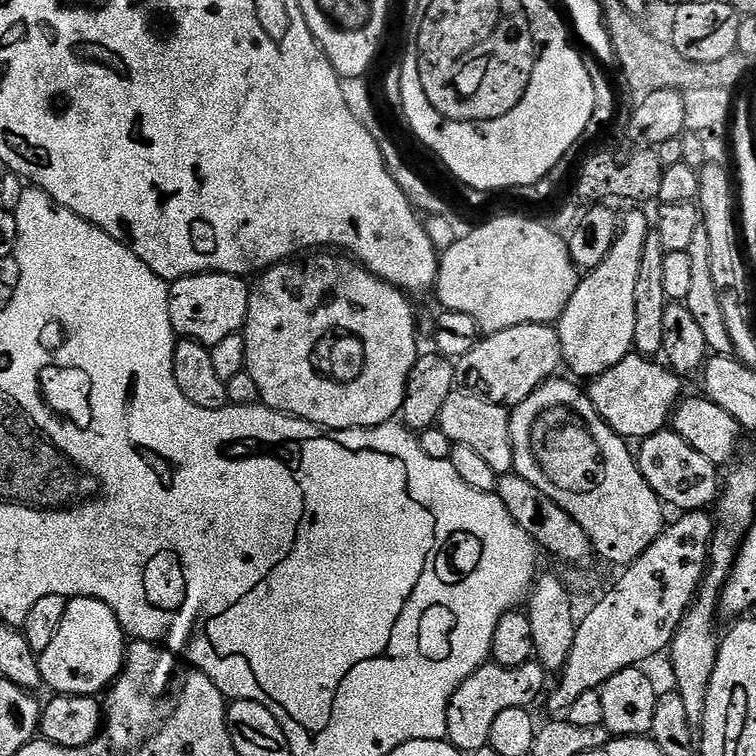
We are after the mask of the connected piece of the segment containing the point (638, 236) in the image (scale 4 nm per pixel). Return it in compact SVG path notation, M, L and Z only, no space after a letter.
M640 212L623 213L610 254L606 254L602 266L591 269L581 279L560 316L560 355L573 377L601 376L633 351L634 289L638 287L638 266L642 266L642 250L649 231L649 217L647 220Z

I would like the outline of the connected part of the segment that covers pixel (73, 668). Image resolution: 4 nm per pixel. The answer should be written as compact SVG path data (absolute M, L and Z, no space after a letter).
M73 596L66 606L62 626L58 626L58 634L54 634L50 646L46 646L46 650L39 653L39 658L42 678L49 689L53 688L51 690L53 693L62 696L99 697L120 679L124 671L126 637L114 610L110 610L110 606L106 606L106 602L93 596Z

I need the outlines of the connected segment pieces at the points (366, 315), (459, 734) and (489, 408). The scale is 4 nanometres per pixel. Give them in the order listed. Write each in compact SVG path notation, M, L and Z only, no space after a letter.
M328 250L319 254L308 254L303 258L289 258L273 268L265 268L255 280L248 294L248 313L242 335L246 342L246 370L258 386L261 404L273 408L276 412L285 412L287 416L297 416L299 420L319 424L321 428L329 428L332 432L391 424L401 415L404 395L407 394L407 382L418 357L416 312L408 301L411 299L405 293L395 288L393 284L387 284L370 270L366 270L355 259L344 254L333 254Z
M495 662L483 664L473 676L462 682L462 686L458 686L448 704L448 743L462 754L474 754L488 747L490 726L494 726L498 714L515 708L531 709L532 703L540 695L540 699L545 695L544 679L546 673L539 662L523 664L517 668L504 668Z
M455 390L442 405L438 427L452 445L471 446L477 454L494 470L497 477L513 471L514 450L510 442L510 412L503 404L485 400L472 392Z

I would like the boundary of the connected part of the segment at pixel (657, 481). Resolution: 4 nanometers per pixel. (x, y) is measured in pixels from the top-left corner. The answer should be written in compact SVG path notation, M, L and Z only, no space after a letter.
M665 430L639 441L638 463L654 494L669 509L680 508L678 510L681 513L698 512L711 509L720 499L721 469L714 462L710 462L710 458L698 454L698 450L694 450L694 446L686 442L686 438L674 431Z

